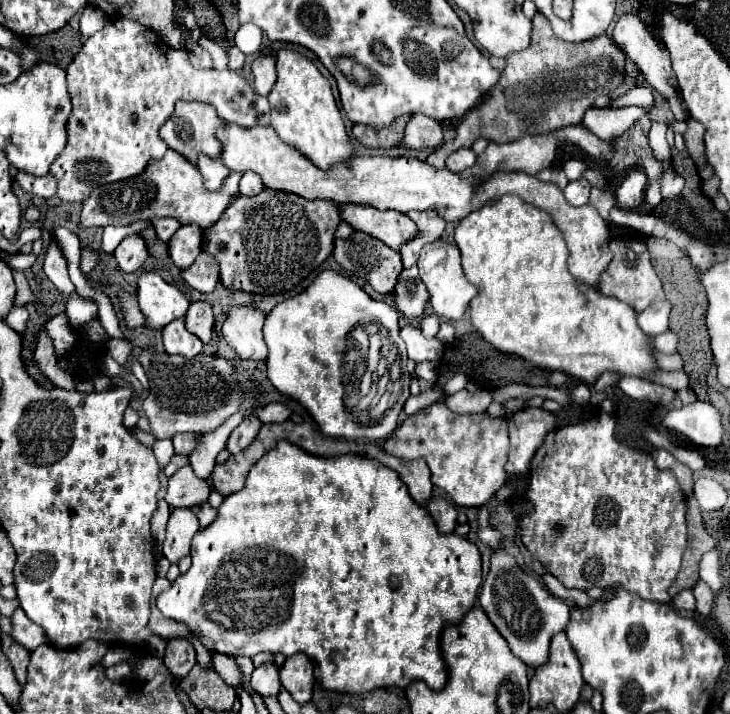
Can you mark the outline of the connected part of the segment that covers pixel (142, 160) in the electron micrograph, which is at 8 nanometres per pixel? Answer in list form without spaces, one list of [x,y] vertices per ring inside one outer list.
[[[127,18],[109,20],[107,26],[89,36],[85,44],[83,36],[69,24],[53,34],[29,38],[27,42],[31,42],[31,48],[43,54],[43,60],[67,66],[67,90],[73,110],[67,118],[67,144],[51,164],[51,174],[59,180],[57,196],[63,202],[83,202],[83,198],[87,198],[95,186],[133,178],[141,174],[151,160],[163,158],[169,146],[161,140],[159,128],[173,114],[177,100],[207,102],[217,108],[221,120],[235,122],[243,128],[269,126],[269,100],[259,96],[241,74],[231,70],[197,70],[191,66],[185,50],[173,50],[165,44],[161,46],[159,34],[139,22]]]

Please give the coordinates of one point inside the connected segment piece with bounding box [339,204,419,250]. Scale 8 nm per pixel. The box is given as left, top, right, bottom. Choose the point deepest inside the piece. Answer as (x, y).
(394, 228)

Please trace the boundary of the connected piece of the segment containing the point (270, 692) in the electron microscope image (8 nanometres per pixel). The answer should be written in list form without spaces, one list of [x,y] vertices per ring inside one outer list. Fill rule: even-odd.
[[[265,662],[265,664],[257,666],[251,674],[251,686],[261,696],[273,696],[275,698],[275,694],[279,692],[279,686],[281,686],[277,666],[271,664],[271,662]]]

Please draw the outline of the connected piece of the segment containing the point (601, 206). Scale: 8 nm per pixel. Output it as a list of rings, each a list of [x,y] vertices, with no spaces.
[[[592,187],[589,197],[589,204],[594,206],[600,216],[607,220],[609,212],[616,204],[615,196],[606,188]]]

